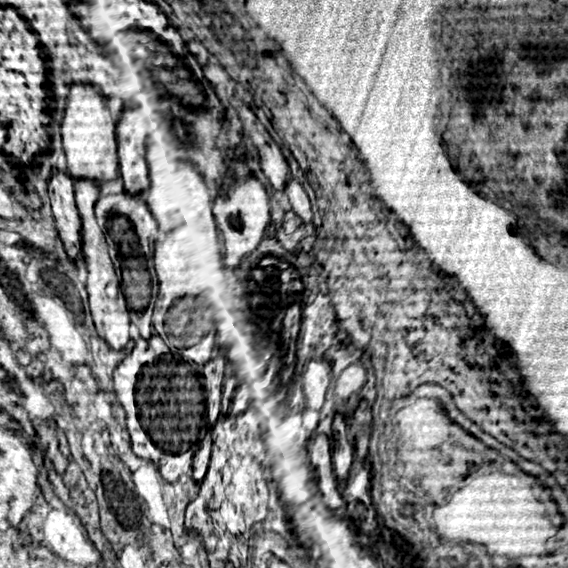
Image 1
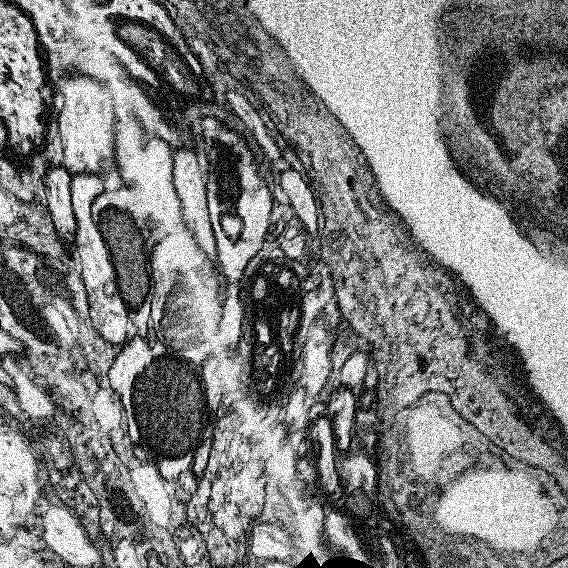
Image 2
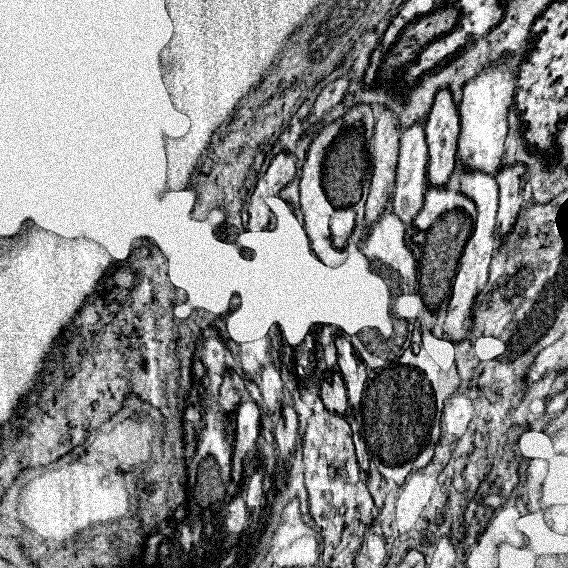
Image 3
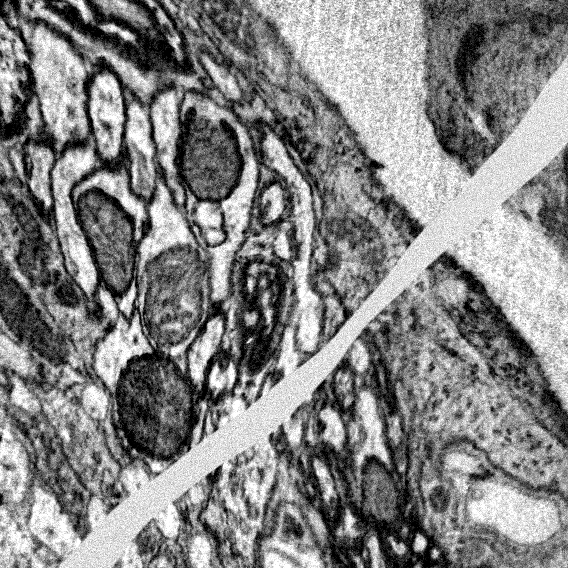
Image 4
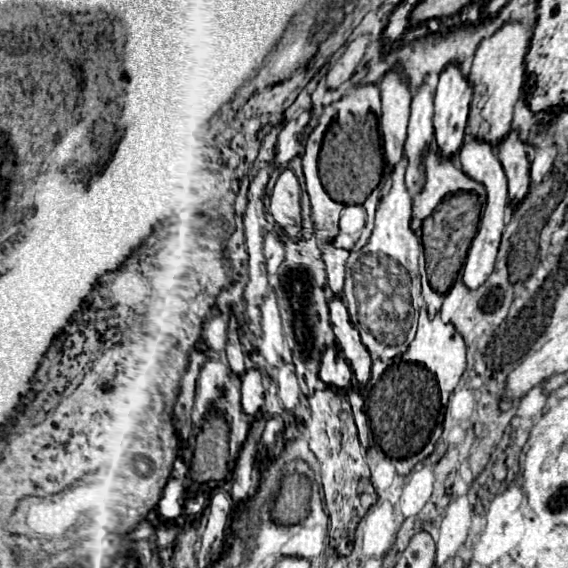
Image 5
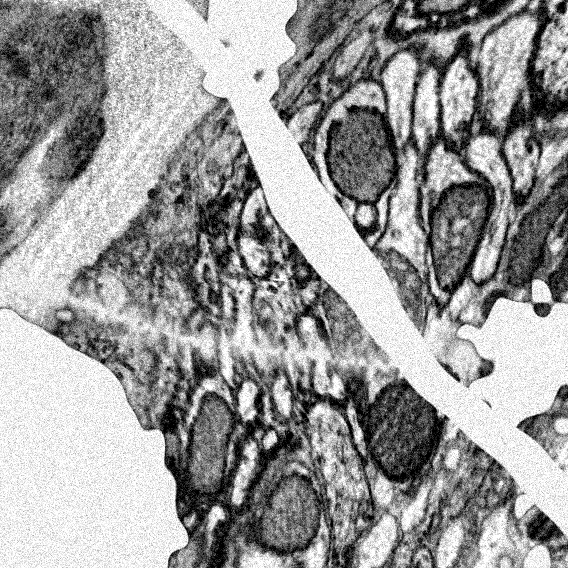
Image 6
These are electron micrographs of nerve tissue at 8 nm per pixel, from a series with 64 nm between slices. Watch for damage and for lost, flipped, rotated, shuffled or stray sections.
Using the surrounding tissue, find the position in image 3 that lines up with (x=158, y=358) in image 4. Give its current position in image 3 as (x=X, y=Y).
(x=397, y=370)

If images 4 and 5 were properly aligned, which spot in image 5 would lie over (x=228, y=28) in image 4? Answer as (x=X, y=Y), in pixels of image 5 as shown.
(x=334, y=24)

